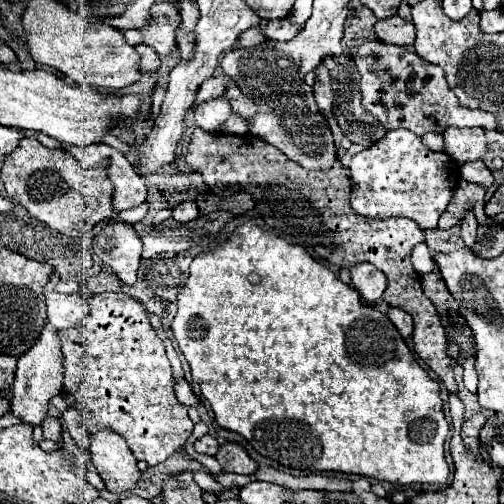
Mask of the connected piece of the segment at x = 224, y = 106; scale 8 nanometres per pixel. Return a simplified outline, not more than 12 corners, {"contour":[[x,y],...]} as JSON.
{"contour":[[226,96],[194,108],[198,128],[216,132],[232,108]]}

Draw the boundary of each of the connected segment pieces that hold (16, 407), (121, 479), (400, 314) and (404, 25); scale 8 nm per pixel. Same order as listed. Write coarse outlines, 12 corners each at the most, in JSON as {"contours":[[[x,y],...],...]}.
{"contours":[[[44,328],[18,358],[12,414],[38,426],[62,392],[60,340]],[[116,432],[92,434],[90,456],[112,494],[140,482],[138,460]],[[390,308],[388,318],[402,338],[412,334],[412,316],[400,308]],[[400,16],[378,20],[376,34],[386,44],[410,46],[412,22]]]}

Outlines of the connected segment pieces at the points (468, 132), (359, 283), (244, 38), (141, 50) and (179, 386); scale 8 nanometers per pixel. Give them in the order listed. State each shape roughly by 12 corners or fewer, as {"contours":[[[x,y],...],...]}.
{"contours":[[[448,128],[444,150],[460,164],[484,160],[482,128]],[[370,262],[352,266],[352,286],[366,304],[376,304],[386,276]],[[258,26],[246,30],[236,46],[256,46],[266,40]],[[138,44],[142,72],[156,72],[160,58],[154,48]],[[184,378],[172,380],[180,404],[198,406],[198,398]]]}

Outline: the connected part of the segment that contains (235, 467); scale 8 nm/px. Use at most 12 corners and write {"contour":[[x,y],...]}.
{"contour":[[236,442],[220,446],[224,472],[254,474],[258,464]]}

